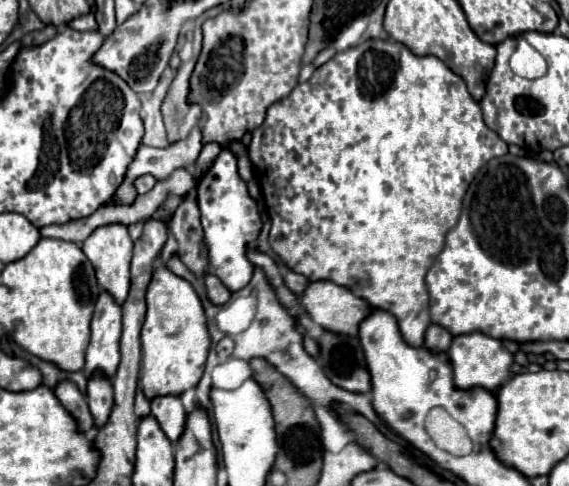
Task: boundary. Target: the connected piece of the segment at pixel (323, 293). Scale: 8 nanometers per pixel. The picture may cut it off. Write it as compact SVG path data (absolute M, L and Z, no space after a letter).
M315 281L301 293L301 303L311 319L329 331L357 335L359 323L371 313L371 305L333 281Z

